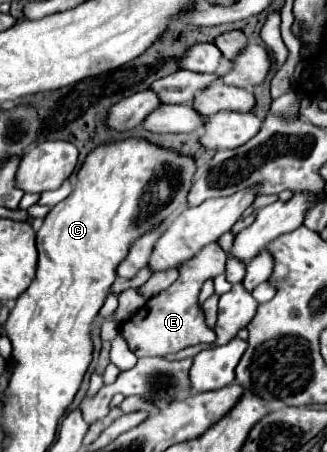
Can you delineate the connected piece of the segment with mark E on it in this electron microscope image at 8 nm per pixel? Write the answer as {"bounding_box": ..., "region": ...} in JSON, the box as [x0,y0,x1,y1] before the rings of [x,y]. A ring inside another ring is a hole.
{"bounding_box":[119,243,227,357],"region":[[[211,243],[197,257],[183,263],[183,267],[179,269],[179,279],[169,289],[161,291],[157,297],[151,297],[129,321],[121,325],[119,333],[123,335],[129,349],[137,357],[155,357],[155,355],[177,353],[181,349],[187,349],[199,343],[213,345],[217,335],[205,323],[205,315],[199,309],[199,293],[207,279],[225,271],[225,261],[227,261],[227,255],[221,249],[221,245]]]}

